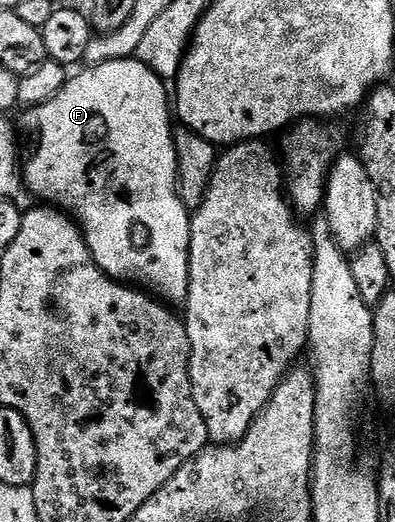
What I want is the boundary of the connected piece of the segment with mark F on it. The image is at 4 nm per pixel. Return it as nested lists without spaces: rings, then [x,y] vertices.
[[[136,57],[111,60],[98,66],[85,66],[78,69],[74,74],[77,75],[74,78],[72,75],[66,81],[65,87],[54,98],[25,112],[25,126],[30,130],[29,138],[33,141],[33,147],[29,150],[29,159],[24,159],[23,162],[25,187],[33,194],[34,199],[68,214],[77,223],[95,264],[99,264],[99,268],[107,277],[114,278],[117,282],[124,282],[134,288],[140,288],[162,303],[184,303],[189,294],[189,245],[191,244],[189,224],[191,212],[183,204],[177,191],[177,157],[173,143],[175,122],[171,117],[170,91],[168,94],[165,91],[166,83],[163,79]]]

